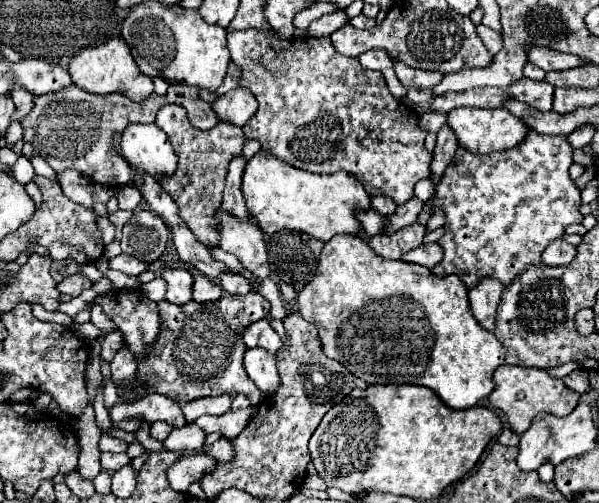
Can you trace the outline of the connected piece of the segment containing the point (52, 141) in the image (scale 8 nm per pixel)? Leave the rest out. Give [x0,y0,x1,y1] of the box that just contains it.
[21,82,219,188]

